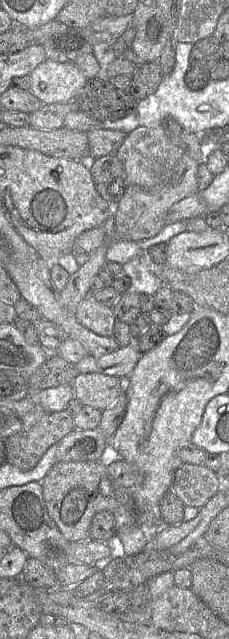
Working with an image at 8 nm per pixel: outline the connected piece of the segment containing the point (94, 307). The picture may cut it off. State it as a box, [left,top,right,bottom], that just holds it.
[75,294,117,337]

